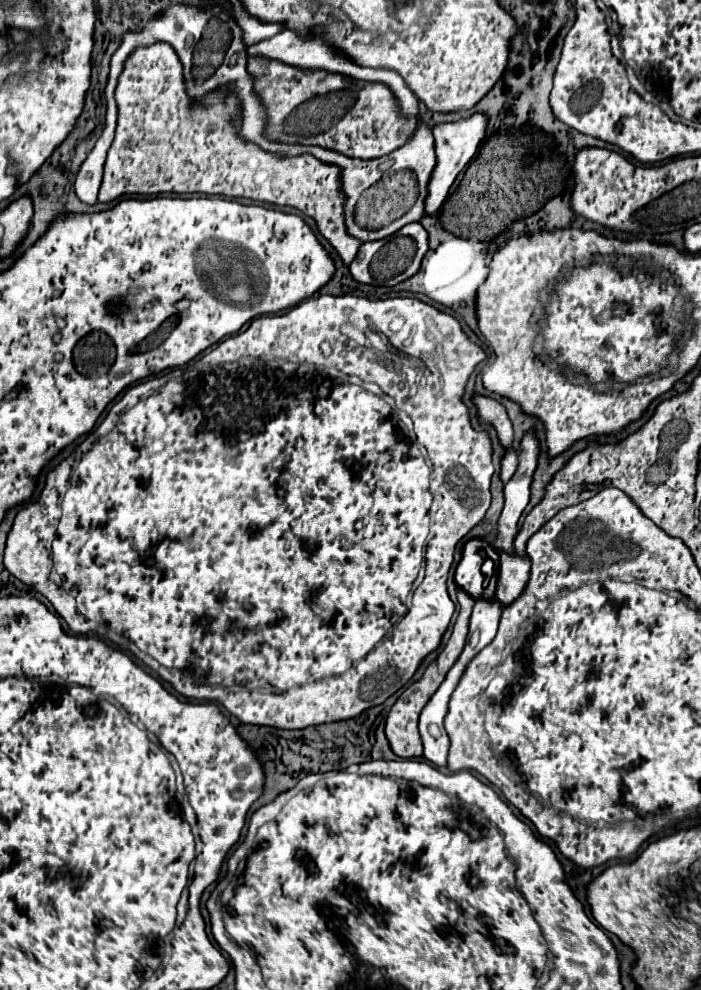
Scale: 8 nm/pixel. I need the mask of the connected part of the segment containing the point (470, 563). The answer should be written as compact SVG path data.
M474 537L474 539L466 541L466 545L462 547L462 559L460 559L458 567L456 567L456 583L458 583L458 587L468 591L474 599L478 599L478 597L495 597L497 585L498 570L495 571L486 588L484 575L480 571L482 563L484 563L484 557L478 555L480 547L486 549L488 557L494 555L494 549L490 547L490 543L486 543L486 539Z

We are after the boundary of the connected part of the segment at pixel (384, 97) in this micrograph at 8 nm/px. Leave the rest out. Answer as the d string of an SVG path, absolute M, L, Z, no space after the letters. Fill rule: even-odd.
M254 57L248 71L256 77L256 91L266 103L268 135L284 143L322 145L336 151L366 151L366 159L384 157L402 147L420 119L404 115L396 95L384 83L358 81L324 69L290 67L276 59Z

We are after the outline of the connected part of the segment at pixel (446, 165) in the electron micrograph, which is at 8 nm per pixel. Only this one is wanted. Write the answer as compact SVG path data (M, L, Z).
M472 113L468 119L462 121L452 121L452 123L440 123L434 125L434 139L436 139L436 155L438 155L438 167L434 167L434 179L430 179L430 197L426 199L426 215L436 213L444 199L448 197L448 191L458 177L458 173L468 165L468 161L474 157L478 151L480 143L484 141L486 129L488 129L488 115L486 113Z

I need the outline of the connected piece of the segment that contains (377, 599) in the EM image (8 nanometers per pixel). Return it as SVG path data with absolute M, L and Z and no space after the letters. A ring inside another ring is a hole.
M320 295L320 297L310 297L310 299L306 299L306 301L298 303L298 305L294 305L292 309L288 309L288 313L261 315L258 319L252 320L252 325L250 325L244 333L226 337L224 341L220 341L213 347L208 348L196 359L196 361L192 361L192 365L188 365L188 367L184 367L184 369L174 369L174 371L164 373L164 375L160 375L160 377L154 377L154 379L150 379L150 381L146 381L146 383L140 383L140 385L136 385L136 387L130 387L130 389L124 393L124 397L114 405L114 407L128 407L128 409L124 409L124 411L118 415L118 421L116 421L114 429L108 431L102 439L96 439L94 447L90 447L90 451L86 451L86 455L82 455L82 459L78 459L78 463L74 463L74 455L70 455L70 457L66 457L58 467L54 467L54 469L48 473L48 477L46 477L46 487L44 487L40 499L38 499L36 503L30 503L26 509L22 509L22 511L16 515L14 527L12 527L12 531L10 531L10 535L8 535L8 541L6 541L4 565L6 565L6 569L8 569L16 579L20 579L20 581L22 581L24 585L28 585L32 591L36 591L36 593L44 595L48 601L52 601L52 605L54 605L54 609L58 611L58 615L68 623L68 627L70 627L74 633L78 633L78 635L98 635L98 633L100 633L98 627L88 629L88 623L86 623L86 617L88 617L90 621L96 621L96 623L106 625L108 629L112 629L112 631L116 631L116 633L126 635L126 637L140 649L140 651L134 649L134 655L136 655L138 659L142 659L142 661L144 661L144 657L146 657L146 663L148 663L164 681L170 681L178 693L182 693L182 695L186 695L186 697L192 697L192 699L200 699L200 701L216 701L216 703L220 703L230 715L234 715L234 717L236 717L238 721L242 721L242 723L270 725L270 727L280 727L280 729L302 729L302 727L308 727L308 725L320 725L320 723L332 723L332 721L352 719L352 717L360 715L364 709L384 703L392 693L400 691L400 689L404 687L404 683L410 683L410 681L412 681L412 675L414 675L414 671L418 669L420 661L422 661L430 651L434 651L434 649L438 647L438 643L440 643L440 639L442 639L442 633L446 631L446 627L448 627L448 623L450 623L450 617L452 617L452 613L454 613L454 603L452 603L452 599L448 597L448 585L446 585L448 571L450 571L450 565L452 565L452 559L454 559L454 547L456 547L456 543L458 543L458 541L460 541L476 523L482 521L482 517L484 517L484 513L486 513L486 509L488 509L488 505L490 505L490 479L492 479L492 473L494 473L494 465L492 465L492 441L490 441L490 435L488 435L488 431L486 431L484 427L482 427L482 429L474 429L474 427L472 427L472 423L470 423L470 409L464 405L464 399L462 399L470 375L474 373L474 369L476 369L478 363L486 361L486 357L488 357L486 351L484 351L480 345L476 345L476 343L470 341L470 337L462 331L462 325L460 325L460 321L458 321L454 315L448 315L448 313L444 313L444 311L438 311L436 307L424 303L424 301L416 299L416 297L396 297L396 299L378 299L378 301L370 301L370 299L352 297L352 295L342 295L342 297ZM346 323L352 323L354 327L358 327L360 333L366 331L366 329L374 329L374 331L384 333L384 335L376 335L380 343L374 343L374 341L372 341L372 335L370 335L370 341L366 339L364 345L358 345L356 341L352 341L350 337L346 337L346 335L342 333L342 325L346 325ZM322 341L330 341L330 345L332 345L332 355L330 355L330 357L324 357L324 355L322 355L322 351L320 351L320 343L322 343ZM390 343L392 343L398 351L422 359L424 365L430 369L430 375L434 375L430 383L424 383L424 381L422 381L422 383L418 385L418 387L430 387L430 385L434 383L430 389L416 389L414 385L406 385L406 383L404 383L404 373L396 373L398 385L404 385L406 391L394 393L394 395L404 395L402 399L396 401L396 405L398 405L398 409L406 411L406 413L410 415L410 419L414 421L416 439L418 439L418 443L426 449L428 461L432 463L432 483L430 483L430 469L428 469L428 463L426 463L426 457L424 457L422 447L420 447L418 443L414 443L414 437L412 437L414 433L408 431L408 427L398 419L398 415L394 413L394 409L392 409L380 395L368 393L368 391L362 389L360 385L342 383L342 381L334 379L334 377L326 371L326 367L324 367L324 365L336 367L336 369L340 369L340 371L346 373L346 375L358 375L362 381L376 383L374 379L372 379L372 381L366 379L366 377L368 377L366 371L368 371L368 369L374 371L374 367L370 367L370 365L378 365L378 361L376 361L374 357L378 357L378 359L394 357L394 347L390 347ZM432 495L434 495L434 501L436 501L436 511L434 511L434 523L432 523L432 533L434 533L434 535L432 535L432 539L430 539L430 543L428 543L428 549L426 549L426 577L424 577L422 585L414 591L414 595L412 595L412 605L410 605L410 609L406 611L408 593L410 593L412 583L414 583L414 579L418 577L418 571L420 571L420 567L422 567L422 563L424 563L424 547L426 547L426 539L428 539L428 533L430 533L430 503L432 503ZM50 571L52 571L54 575L58 575L60 587L62 587L64 591L68 591L70 595L74 595L76 601L74 601L70 595L64 595L64 593L56 587L56 583L52 583L52 581L48 579L48 577L50 577ZM184 673L192 675L192 677L198 679L200 683L190 683L190 679L188 679Z

